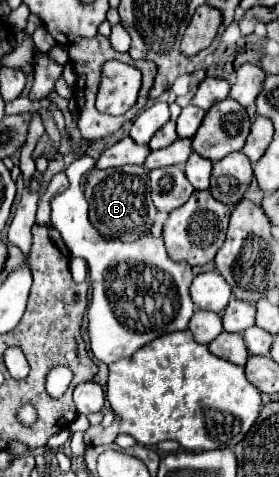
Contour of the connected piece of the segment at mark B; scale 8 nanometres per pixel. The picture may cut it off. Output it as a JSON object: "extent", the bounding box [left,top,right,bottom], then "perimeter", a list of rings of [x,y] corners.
{"extent":[85,165,155,241],"perimeter":[[[125,165],[117,169],[91,169],[87,173],[85,197],[89,203],[89,219],[107,239],[135,241],[143,233],[149,233],[151,223],[155,221],[155,205],[151,201],[149,173],[139,165]]]}

